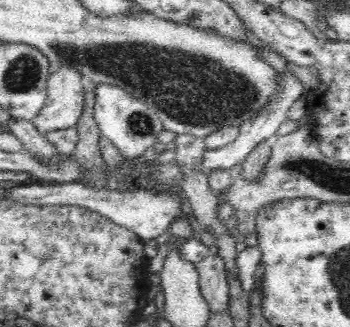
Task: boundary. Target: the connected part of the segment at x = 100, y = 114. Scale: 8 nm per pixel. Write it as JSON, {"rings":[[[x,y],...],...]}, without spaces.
{"rings":[[[98,85],[97,103],[94,109],[101,137],[111,141],[124,160],[143,159],[144,153],[158,145],[158,135],[164,131],[163,123],[156,111],[142,101],[134,99],[118,87]]]}

